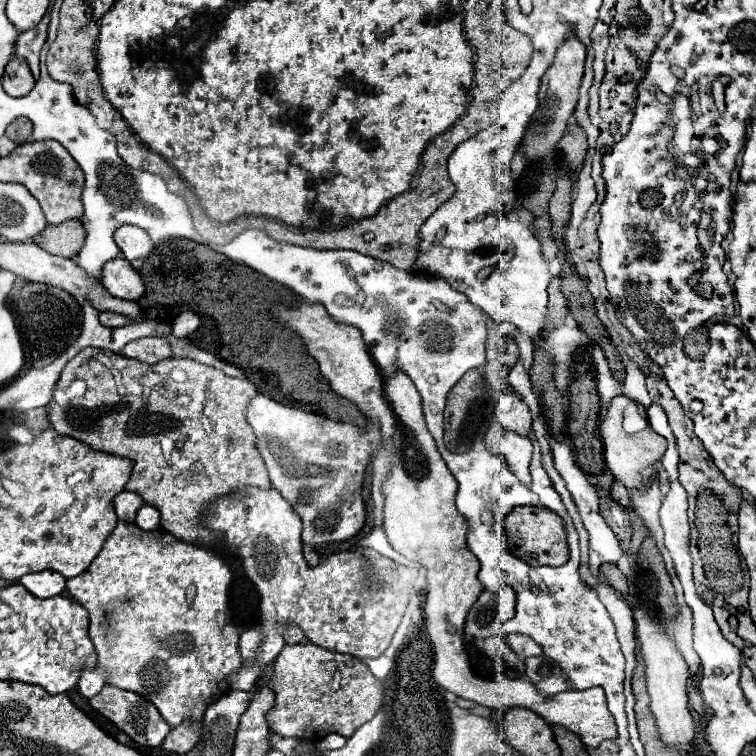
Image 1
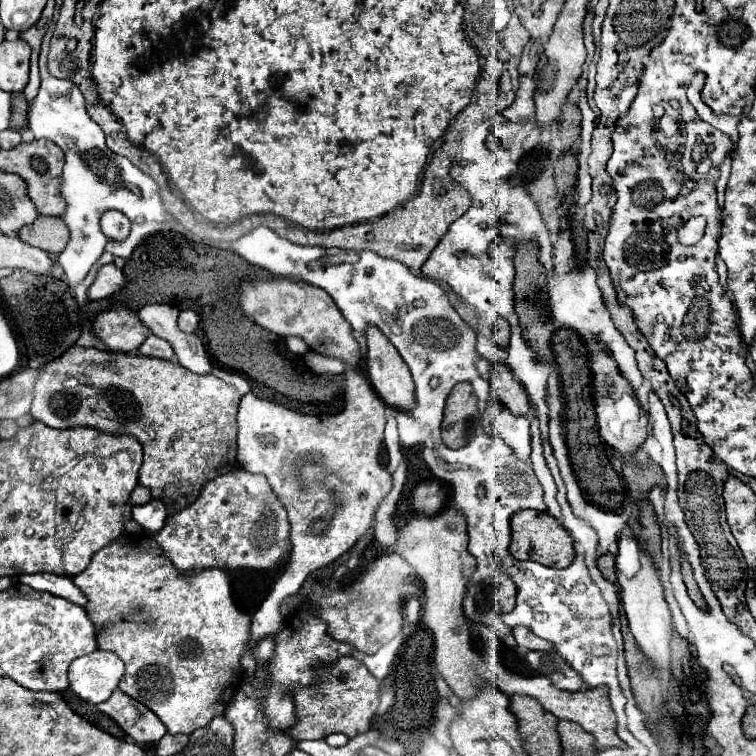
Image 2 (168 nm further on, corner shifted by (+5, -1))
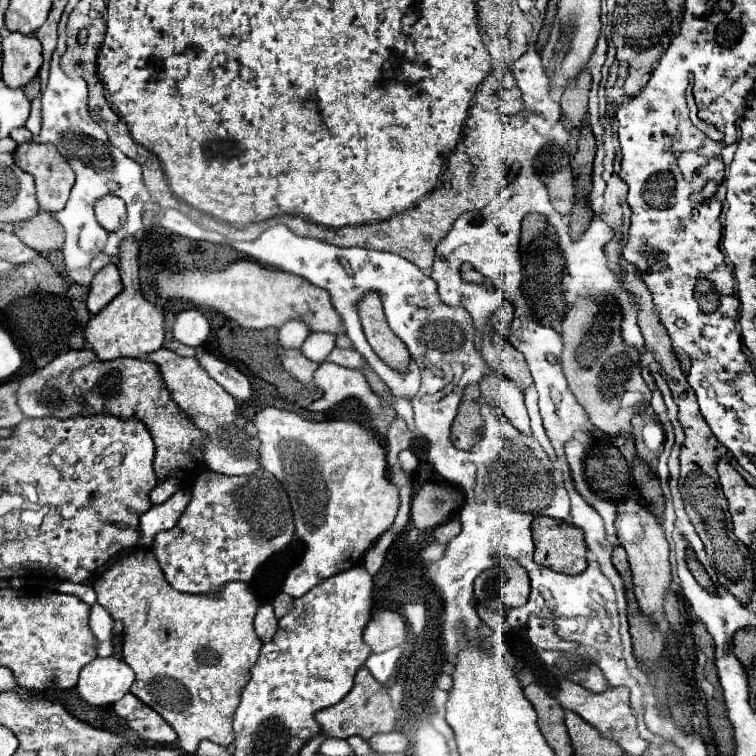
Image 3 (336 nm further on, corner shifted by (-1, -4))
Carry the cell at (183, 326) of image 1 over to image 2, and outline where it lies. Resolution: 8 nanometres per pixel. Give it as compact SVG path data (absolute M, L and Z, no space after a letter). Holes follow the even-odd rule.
M186 309L186 311L180 311L178 327L180 327L180 331L184 331L184 333L194 333L194 331L196 331L196 327L198 327L198 321L200 321L198 313L196 313L196 311Z

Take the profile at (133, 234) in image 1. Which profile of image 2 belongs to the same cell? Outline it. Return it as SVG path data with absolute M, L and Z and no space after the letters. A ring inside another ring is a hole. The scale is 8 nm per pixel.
M112 209L100 217L100 227L108 239L116 239L116 241L126 239L130 233L130 221L126 219L126 215Z

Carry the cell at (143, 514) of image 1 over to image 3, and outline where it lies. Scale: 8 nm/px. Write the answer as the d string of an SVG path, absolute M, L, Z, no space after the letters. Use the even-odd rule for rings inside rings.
M178 490L176 496L170 496L166 502L152 506L148 512L140 516L140 542L142 546L150 546L156 532L168 530L176 526L176 520L182 516L184 508L188 506L190 494Z

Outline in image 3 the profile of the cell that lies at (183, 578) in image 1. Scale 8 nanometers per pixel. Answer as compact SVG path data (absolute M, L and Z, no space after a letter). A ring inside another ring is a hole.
M138 546L132 554L128 556L122 556L120 560L116 560L100 578L96 578L94 582L94 590L96 590L96 596L98 596L98 602L110 612L112 618L118 618L122 624L124 624L124 632L122 632L122 654L124 654L124 662L136 672L136 680L130 688L130 692L140 698L146 706L150 706L152 710L156 710L178 734L178 746L186 752L196 752L198 748L198 742L200 740L212 740L216 744L222 744L222 746L230 746L234 742L234 730L232 730L232 718L234 718L234 712L238 708L238 702L240 702L240 692L244 688L244 684L248 684L248 676L250 676L250 668L256 664L258 660L258 654L260 654L260 648L262 648L262 642L258 640L256 632L254 632L254 616L256 616L256 608L258 608L258 600L254 596L254 592L250 590L250 586L246 582L228 582L222 586L222 590L218 590L216 594L186 594L186 592L176 592L164 578L164 572L154 556L154 552L146 546Z

